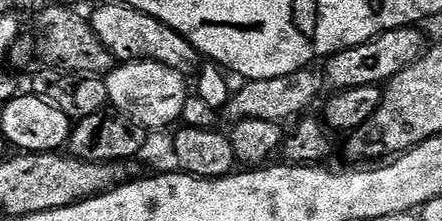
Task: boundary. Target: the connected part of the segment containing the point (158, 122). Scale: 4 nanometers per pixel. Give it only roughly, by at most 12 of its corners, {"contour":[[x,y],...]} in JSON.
{"contour":[[158,62],[104,75],[114,111],[150,131],[180,119],[186,75]]}

